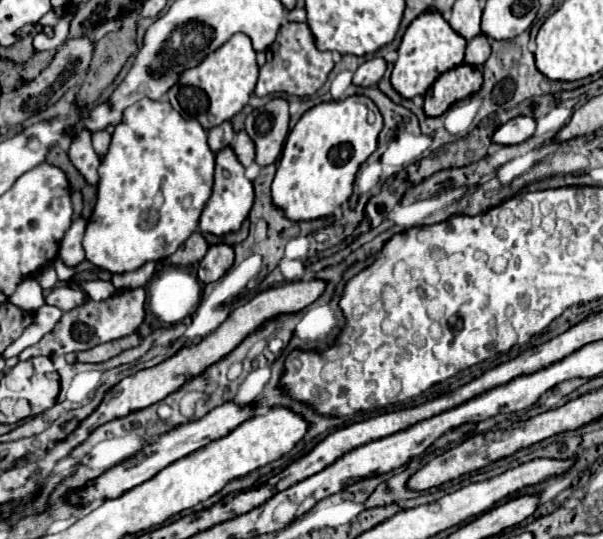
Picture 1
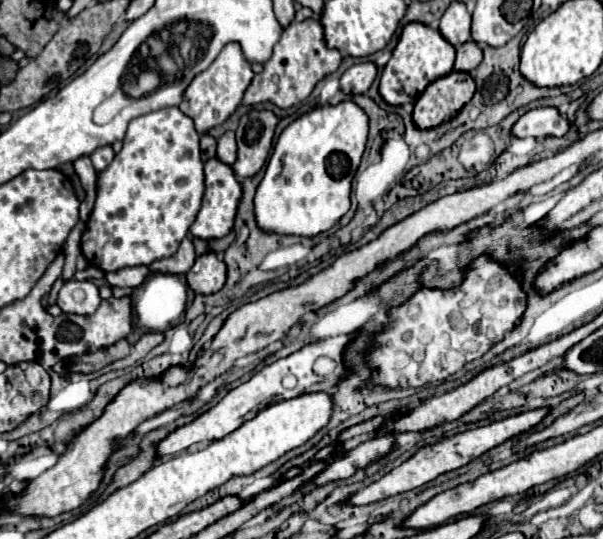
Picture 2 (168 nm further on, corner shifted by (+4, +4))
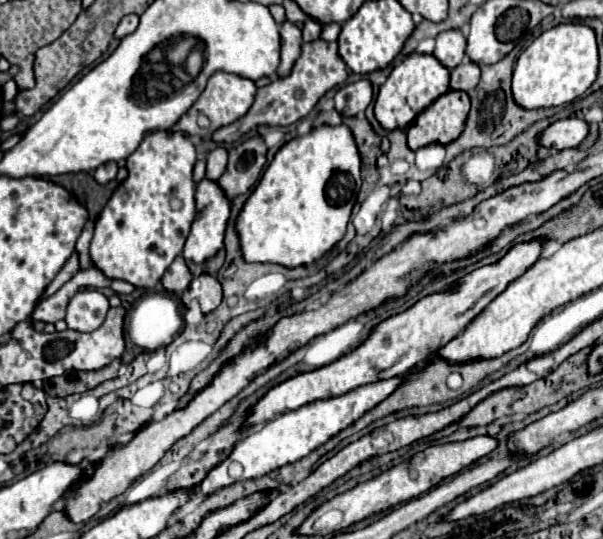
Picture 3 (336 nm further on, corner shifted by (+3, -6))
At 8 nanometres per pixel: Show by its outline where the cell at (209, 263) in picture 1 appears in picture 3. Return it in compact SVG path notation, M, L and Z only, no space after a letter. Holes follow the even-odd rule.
M202 272L198 278L194 278L182 294L182 302L186 306L190 306L192 300L196 300L200 304L200 310L204 314L218 308L218 304L222 302L222 286L220 286L218 278L208 272Z

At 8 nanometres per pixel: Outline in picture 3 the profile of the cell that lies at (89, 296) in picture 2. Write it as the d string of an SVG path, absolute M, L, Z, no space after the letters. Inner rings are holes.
M82 290L66 308L68 328L78 332L94 332L104 322L108 308L108 298L102 292Z

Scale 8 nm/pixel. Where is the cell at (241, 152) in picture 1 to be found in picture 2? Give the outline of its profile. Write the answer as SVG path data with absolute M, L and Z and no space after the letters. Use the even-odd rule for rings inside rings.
M225 132L219 140L217 140L217 154L215 158L221 160L223 164L233 164L235 162L235 152L237 152L237 144L235 144L235 134L233 132Z

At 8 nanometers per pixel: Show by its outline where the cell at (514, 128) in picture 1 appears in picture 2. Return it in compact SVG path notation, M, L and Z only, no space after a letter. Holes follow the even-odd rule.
M535 108L523 114L513 126L517 138L561 138L569 130L569 120L557 108Z

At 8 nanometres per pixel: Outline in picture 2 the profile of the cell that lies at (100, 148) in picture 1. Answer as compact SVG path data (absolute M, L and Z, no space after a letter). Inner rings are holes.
M103 146L103 148L97 148L97 150L91 154L91 162L93 162L95 170L101 172L101 170L105 170L105 168L111 164L113 156L115 156L113 148L111 148L111 146Z

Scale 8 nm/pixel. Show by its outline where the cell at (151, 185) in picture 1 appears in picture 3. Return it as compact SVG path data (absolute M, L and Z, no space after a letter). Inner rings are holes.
M156 130L156 134L148 134L148 138L144 138L144 142L140 142L140 146L126 158L128 178L114 190L108 204L100 212L94 228L94 238L90 242L92 264L104 276L126 280L136 288L152 288L162 278L172 260L182 252L188 230L196 218L196 182L192 178L194 164L196 148L188 134L170 130ZM174 200L180 202L180 208L172 206Z

